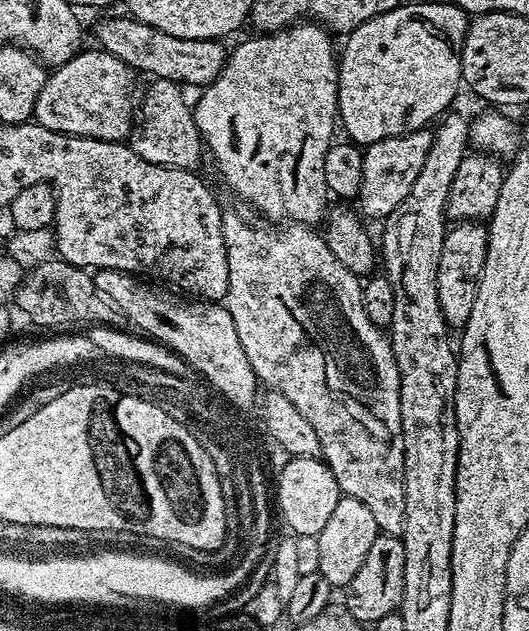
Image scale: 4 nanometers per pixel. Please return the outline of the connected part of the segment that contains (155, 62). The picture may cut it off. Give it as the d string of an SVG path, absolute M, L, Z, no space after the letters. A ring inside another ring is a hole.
M130 16L123 18L107 18L95 26L95 38L98 49L112 54L130 66L132 71L140 75L151 74L152 79L160 78L170 82L178 82L184 87L199 86L206 88L217 80L227 61L228 51L223 50L224 43L219 40L185 40L174 38L144 22L137 22Z

